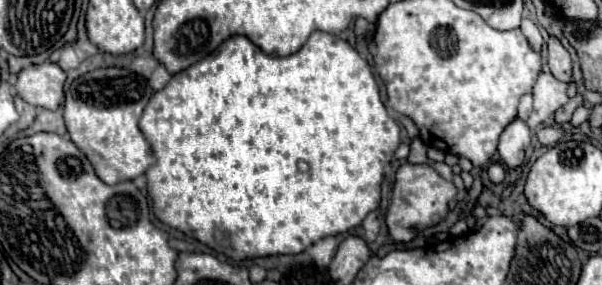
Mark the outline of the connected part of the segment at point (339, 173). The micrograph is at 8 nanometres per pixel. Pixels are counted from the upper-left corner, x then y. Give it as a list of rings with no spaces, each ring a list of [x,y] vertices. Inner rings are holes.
[[[312,32],[308,42],[298,52],[284,58],[264,54],[246,36],[228,38],[218,46],[218,52],[212,52],[204,60],[174,74],[172,80],[150,98],[140,118],[140,130],[150,142],[156,158],[156,164],[146,170],[148,194],[154,202],[156,218],[166,226],[196,238],[198,242],[210,246],[220,254],[226,254],[236,262],[260,256],[300,254],[308,246],[326,236],[342,234],[358,226],[370,212],[378,208],[380,186],[384,180],[384,166],[392,160],[400,144],[400,126],[396,124],[394,118],[388,116],[368,62],[360,58],[360,54],[346,40],[340,40],[338,36],[332,36],[328,32]],[[334,110],[338,110],[338,114],[346,114],[346,118],[350,118],[350,126],[342,126],[342,118],[334,118]]]

